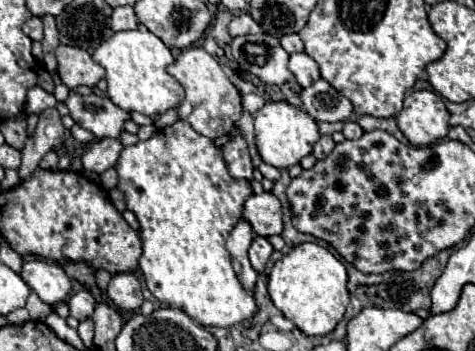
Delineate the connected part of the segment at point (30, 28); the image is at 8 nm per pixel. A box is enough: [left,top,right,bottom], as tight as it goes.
[23,17,43,41]

